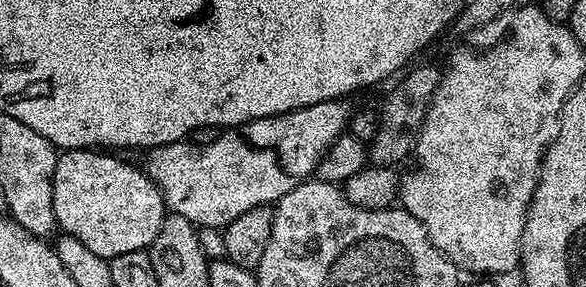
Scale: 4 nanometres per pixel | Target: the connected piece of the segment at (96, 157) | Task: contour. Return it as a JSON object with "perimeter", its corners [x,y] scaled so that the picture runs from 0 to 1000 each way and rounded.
{"perimeter":[[[128,516],[111,523],[97,547],[94,620],[90,624],[90,728],[97,791],[109,819],[135,829],[148,871],[169,885],[177,906],[191,906],[203,885],[224,885],[253,868],[261,847],[271,787],[278,787],[285,728],[282,693],[265,648],[261,624],[239,582],[205,557],[205,540],[181,537],[172,523]]]}

